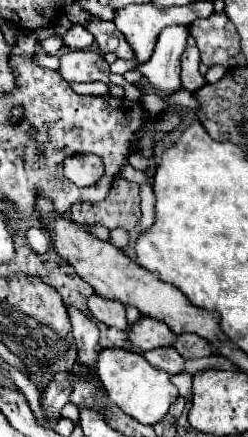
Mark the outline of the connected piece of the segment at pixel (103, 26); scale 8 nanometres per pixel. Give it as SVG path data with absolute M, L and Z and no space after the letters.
M93 17L85 27L95 37L97 47L101 49L101 53L109 53L111 51L119 59L133 59L135 57L131 47L127 47L127 41L123 39L121 31L117 31L113 21L103 21L99 17Z

